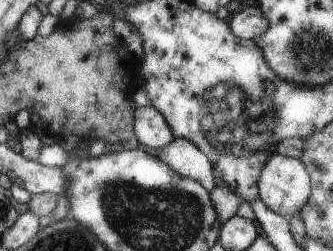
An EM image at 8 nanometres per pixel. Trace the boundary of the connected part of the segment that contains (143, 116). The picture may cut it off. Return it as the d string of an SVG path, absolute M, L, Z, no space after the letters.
M152 105L135 108L133 129L140 144L154 149L175 139L166 119Z

